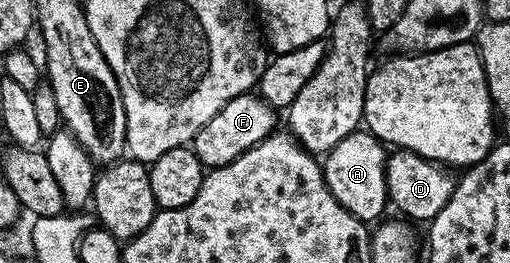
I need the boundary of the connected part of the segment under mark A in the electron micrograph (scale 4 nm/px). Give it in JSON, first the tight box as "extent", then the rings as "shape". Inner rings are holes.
{"extent":[322,130,390,226],"shape":[[[357,130],[342,138],[338,146],[334,146],[322,156],[326,186],[334,194],[334,198],[338,198],[342,207],[350,210],[350,214],[354,214],[354,218],[358,218],[366,226],[379,221],[385,215],[383,212],[389,211],[390,208],[386,186],[388,154],[389,149],[384,141],[367,130]]]}

